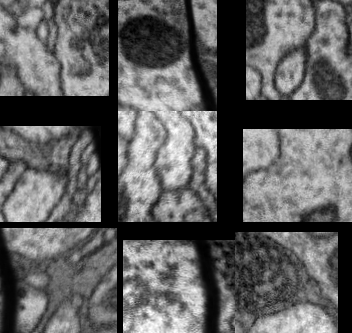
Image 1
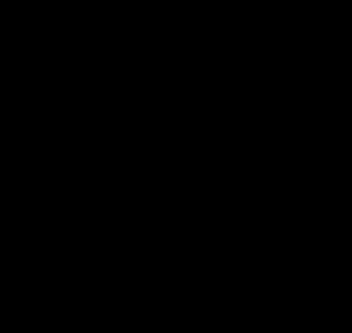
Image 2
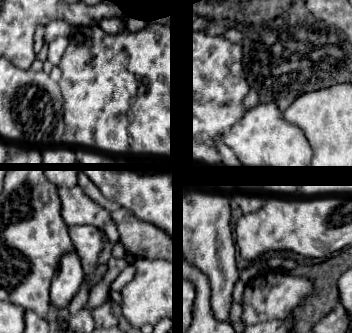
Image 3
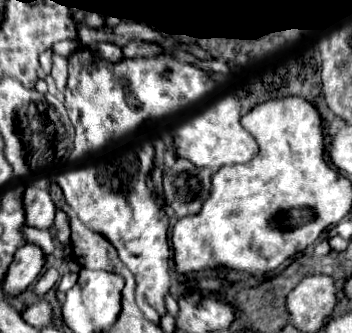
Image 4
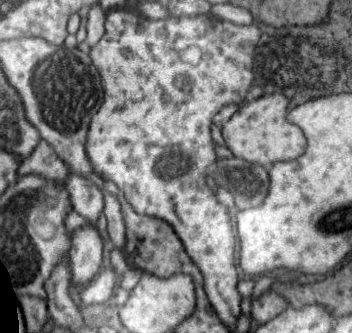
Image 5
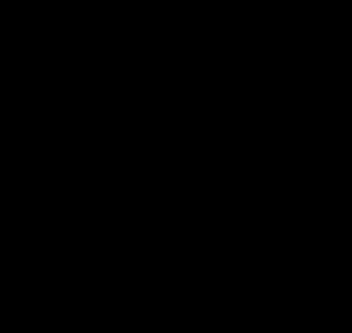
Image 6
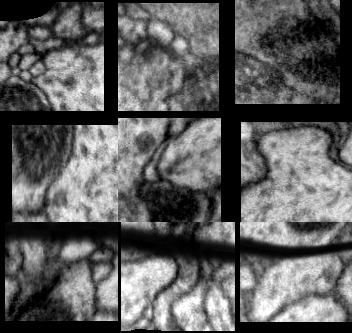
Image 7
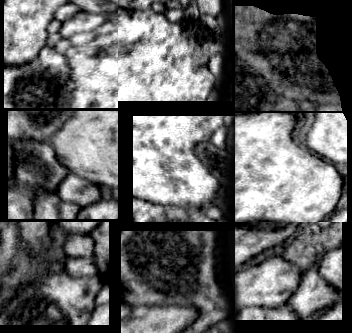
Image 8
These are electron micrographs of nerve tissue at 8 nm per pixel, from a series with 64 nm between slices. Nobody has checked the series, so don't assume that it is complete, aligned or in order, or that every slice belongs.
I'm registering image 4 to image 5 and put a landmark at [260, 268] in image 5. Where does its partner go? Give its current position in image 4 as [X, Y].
[192, 276]

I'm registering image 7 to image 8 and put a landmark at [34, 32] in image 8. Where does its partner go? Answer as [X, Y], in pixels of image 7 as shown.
[0, 68]

